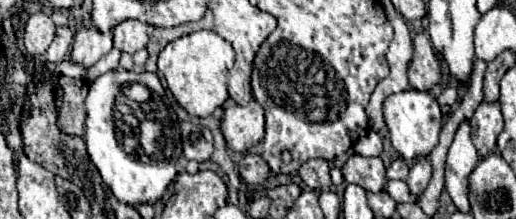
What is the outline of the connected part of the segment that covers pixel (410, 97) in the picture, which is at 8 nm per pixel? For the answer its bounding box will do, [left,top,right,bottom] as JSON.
[384,90,444,162]

